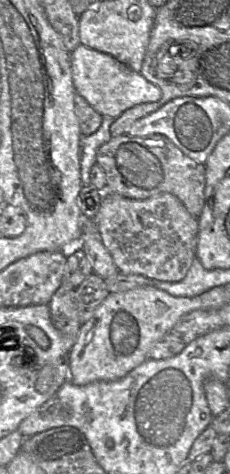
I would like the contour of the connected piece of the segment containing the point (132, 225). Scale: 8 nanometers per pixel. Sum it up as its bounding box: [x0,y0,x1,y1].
[95,191,198,282]

